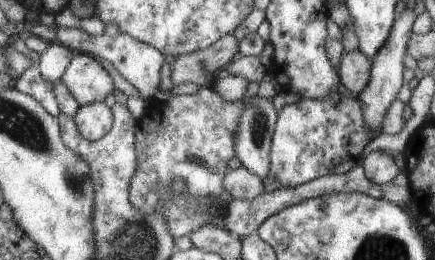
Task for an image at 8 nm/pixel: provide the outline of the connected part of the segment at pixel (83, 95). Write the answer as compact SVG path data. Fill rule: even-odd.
M77 52L61 79L81 106L101 102L116 90L113 78L92 54Z

